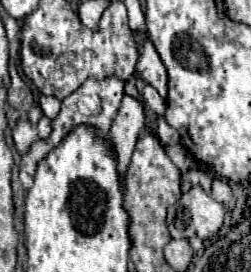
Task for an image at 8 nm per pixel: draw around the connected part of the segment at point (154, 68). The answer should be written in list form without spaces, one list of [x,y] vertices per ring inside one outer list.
[[[144,38],[142,42],[138,42],[138,62],[136,62],[136,74],[152,84],[160,96],[166,96],[168,92],[168,74],[166,74],[166,66],[160,60],[154,44],[150,42],[150,38]]]

